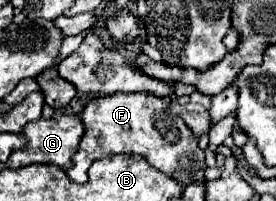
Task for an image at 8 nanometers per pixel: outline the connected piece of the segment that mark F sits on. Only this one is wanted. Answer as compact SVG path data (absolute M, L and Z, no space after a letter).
M130 92L130 94L108 94L90 100L80 110L80 120L84 124L84 136L78 144L76 154L72 156L72 168L68 168L68 176L76 182L88 180L88 168L94 160L112 156L112 154L140 154L154 168L166 172L176 178L180 184L190 184L194 180L204 180L204 152L194 140L192 132L186 128L184 120L170 112L170 102L158 98L154 94Z

